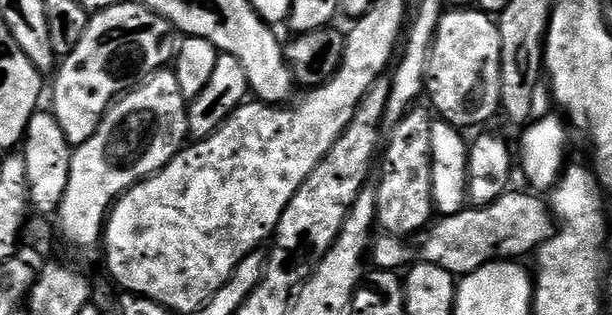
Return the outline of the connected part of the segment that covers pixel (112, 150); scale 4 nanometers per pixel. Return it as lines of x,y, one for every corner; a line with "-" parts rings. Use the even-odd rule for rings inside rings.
173,70
156,71
133,90
114,99
101,118
99,129
74,150
67,191
55,216
59,235
77,247
93,247
96,243
98,246
106,218
118,198
142,179
162,171
189,138
187,101
179,93

